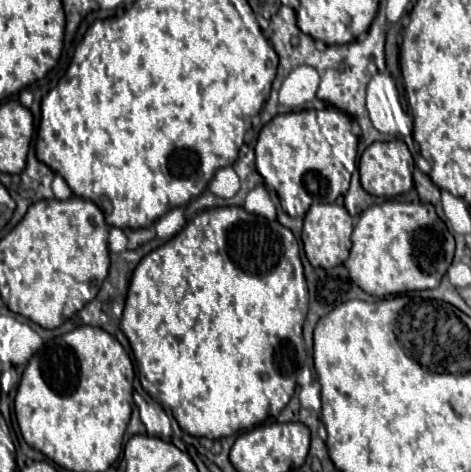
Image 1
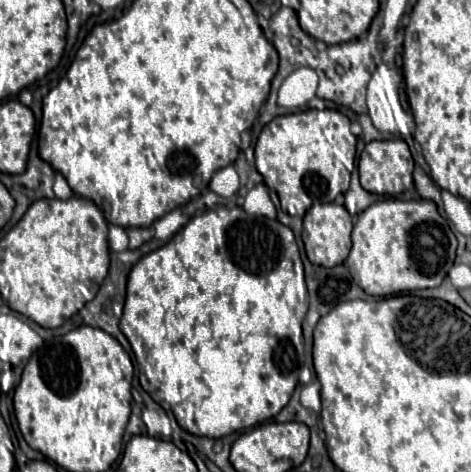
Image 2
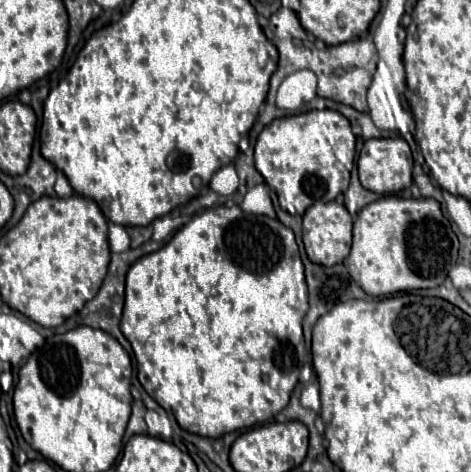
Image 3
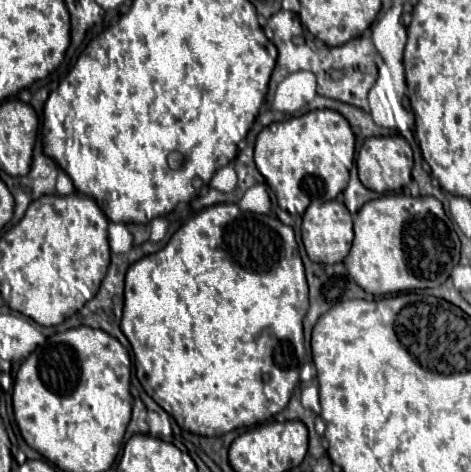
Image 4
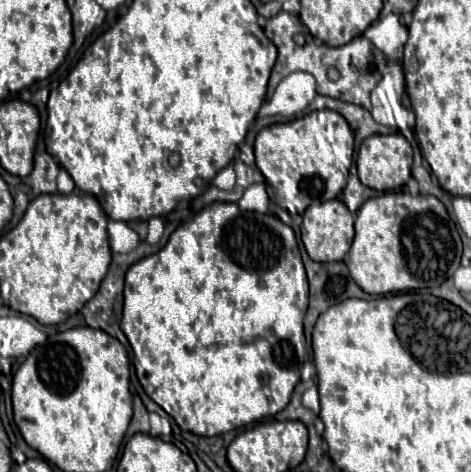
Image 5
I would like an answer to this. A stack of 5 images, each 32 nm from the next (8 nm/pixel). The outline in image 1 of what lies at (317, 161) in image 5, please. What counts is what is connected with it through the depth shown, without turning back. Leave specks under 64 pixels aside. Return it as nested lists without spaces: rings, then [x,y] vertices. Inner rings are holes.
[[[336,108],[324,110],[302,110],[274,116],[262,130],[256,142],[256,170],[264,178],[266,188],[280,196],[280,204],[284,212],[290,216],[304,216],[312,204],[330,204],[336,202],[338,196],[348,192],[350,176],[356,168],[358,154],[358,138],[352,132],[352,120],[348,114]]]

